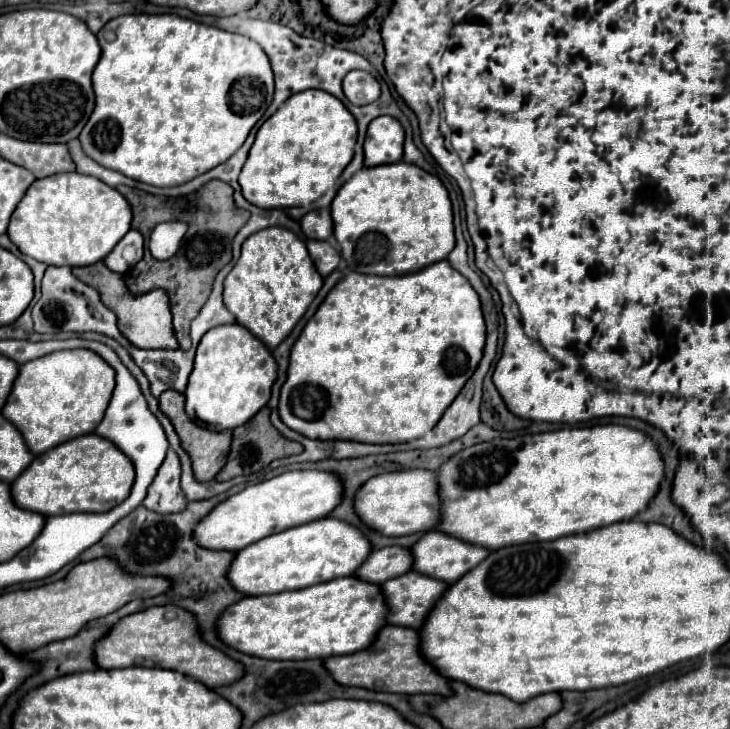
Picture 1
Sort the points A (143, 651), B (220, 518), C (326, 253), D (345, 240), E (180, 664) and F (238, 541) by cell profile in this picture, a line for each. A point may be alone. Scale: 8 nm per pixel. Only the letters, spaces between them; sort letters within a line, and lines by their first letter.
A E
B F
C
D

